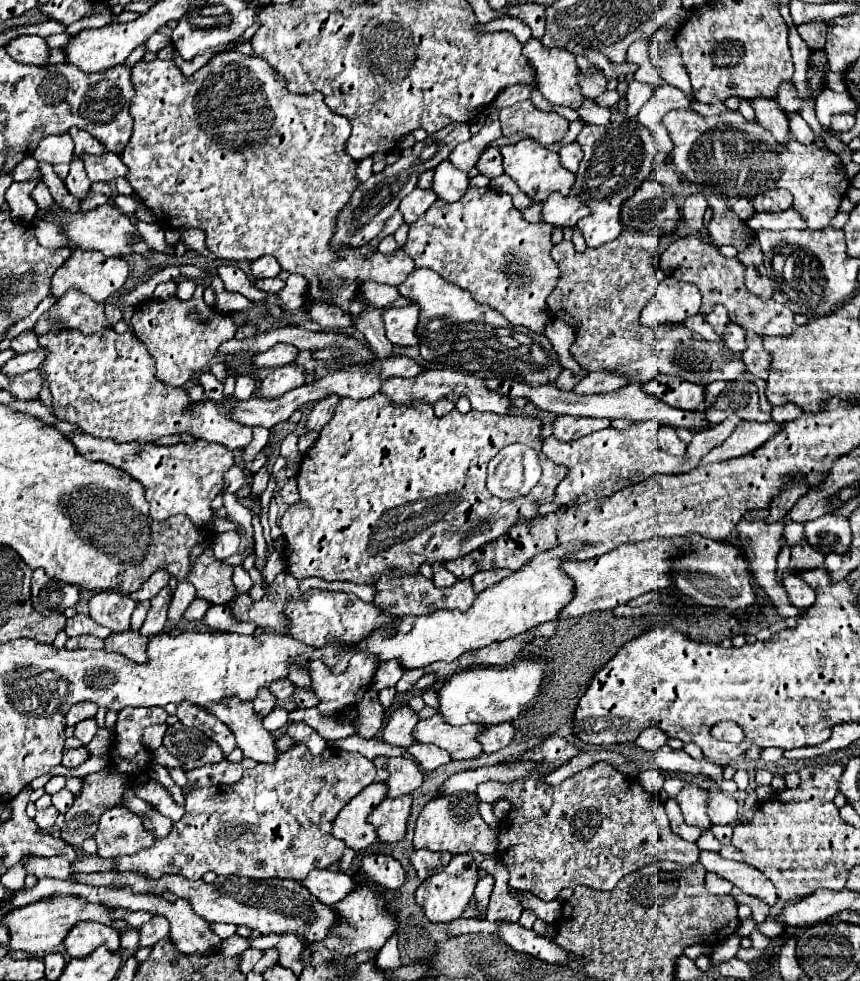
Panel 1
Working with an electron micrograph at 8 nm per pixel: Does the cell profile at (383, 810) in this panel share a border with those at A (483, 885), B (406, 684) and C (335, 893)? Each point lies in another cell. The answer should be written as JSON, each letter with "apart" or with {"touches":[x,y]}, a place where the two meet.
{"A":"apart","B":"apart","C":"apart"}

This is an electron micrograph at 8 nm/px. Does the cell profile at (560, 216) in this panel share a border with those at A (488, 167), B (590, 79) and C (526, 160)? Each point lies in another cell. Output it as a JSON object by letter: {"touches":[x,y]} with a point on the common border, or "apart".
{"A":"apart","B":"apart","C":{"touches":[557,192]}}

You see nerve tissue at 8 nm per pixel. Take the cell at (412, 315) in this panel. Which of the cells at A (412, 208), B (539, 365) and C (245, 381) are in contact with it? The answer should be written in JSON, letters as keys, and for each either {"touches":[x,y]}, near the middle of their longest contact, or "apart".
{"A":"apart","B":{"touches":[418,320]},"C":"apart"}

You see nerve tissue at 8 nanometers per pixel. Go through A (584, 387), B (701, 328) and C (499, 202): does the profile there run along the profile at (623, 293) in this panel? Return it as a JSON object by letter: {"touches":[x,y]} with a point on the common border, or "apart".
{"A":{"touches":[612,372]},"B":{"touches":[700,335]},"C":{"touches":[555,283]}}

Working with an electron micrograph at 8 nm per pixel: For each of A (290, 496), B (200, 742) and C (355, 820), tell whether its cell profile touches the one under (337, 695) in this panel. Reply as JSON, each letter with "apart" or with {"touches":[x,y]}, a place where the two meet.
{"A":"apart","B":"apart","C":"apart"}

